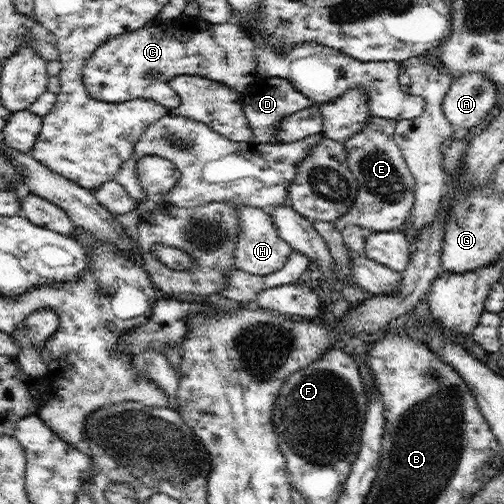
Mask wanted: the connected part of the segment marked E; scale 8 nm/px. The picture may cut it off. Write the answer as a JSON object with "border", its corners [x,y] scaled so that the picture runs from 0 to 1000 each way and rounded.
{"border":[[[734,228],[726,248],[681,282],[687,294],[690,333],[710,359],[708,399],[661,440],[679,458],[687,448],[718,448],[726,456],[770,460],[810,448],[825,361],[808,331],[796,298],[784,280],[788,238]]]}

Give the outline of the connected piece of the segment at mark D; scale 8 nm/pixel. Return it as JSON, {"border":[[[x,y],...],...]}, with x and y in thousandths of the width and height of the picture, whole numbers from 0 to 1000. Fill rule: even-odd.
{"border":[[[518,153],[496,171],[482,190],[484,226],[492,236],[496,254],[500,254],[500,278],[504,282],[548,284],[548,266],[552,250],[563,234],[607,218],[623,206],[603,187],[585,179],[575,167],[575,159],[556,153]]]}

